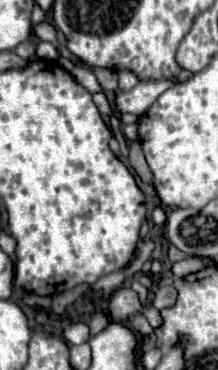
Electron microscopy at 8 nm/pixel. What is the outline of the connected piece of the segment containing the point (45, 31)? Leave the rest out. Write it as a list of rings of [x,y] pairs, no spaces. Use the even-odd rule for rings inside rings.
[[[38,24],[34,26],[34,32],[40,40],[46,40],[46,42],[56,42],[56,28],[52,24]]]

